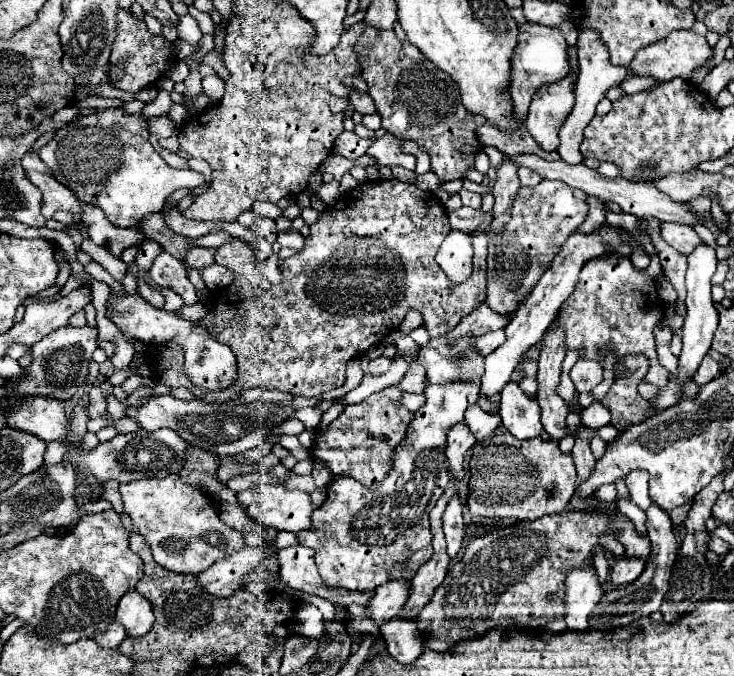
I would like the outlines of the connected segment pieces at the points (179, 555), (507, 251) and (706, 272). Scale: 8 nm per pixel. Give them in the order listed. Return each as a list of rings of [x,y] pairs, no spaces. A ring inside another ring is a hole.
[[[178,475],[120,485],[120,495],[134,531],[146,539],[156,563],[168,571],[196,575],[246,547],[244,533],[228,527],[218,517],[210,497],[190,485],[184,485]]]
[[[542,181],[536,187],[522,187],[512,203],[510,209],[510,221],[506,223],[506,227],[498,233],[498,237],[490,239],[490,247],[488,247],[488,277],[486,277],[486,305],[492,311],[498,311],[502,315],[514,315],[514,311],[518,311],[518,303],[522,303],[522,299],[526,299],[526,295],[530,293],[530,287],[534,287],[534,283],[542,277],[542,271],[546,267],[550,267],[554,255],[558,255],[558,249],[562,247],[562,241],[568,239],[568,235],[572,235],[582,221],[586,219],[586,193],[566,187],[566,183],[558,183],[558,181]]]
[[[698,245],[688,255],[688,273],[686,273],[688,295],[684,301],[688,315],[686,315],[686,321],[682,327],[682,351],[678,355],[678,375],[676,375],[676,379],[668,379],[666,387],[658,389],[658,395],[654,399],[648,399],[648,403],[652,403],[654,411],[664,411],[682,399],[682,387],[686,385],[686,381],[694,381],[694,375],[696,375],[702,359],[710,351],[712,337],[714,337],[714,331],[718,327],[718,311],[716,311],[714,301],[710,297],[710,279],[716,271],[716,263],[718,263],[718,259],[716,259],[714,247],[710,247],[710,245]]]

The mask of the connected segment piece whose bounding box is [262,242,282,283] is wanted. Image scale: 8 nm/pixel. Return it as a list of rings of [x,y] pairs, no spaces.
[[[278,242],[272,244],[273,253],[270,255],[270,259],[266,261],[266,265],[262,267],[262,273],[264,277],[270,281],[270,283],[280,283],[282,281],[282,273],[278,269],[278,252],[281,249],[281,246]]]

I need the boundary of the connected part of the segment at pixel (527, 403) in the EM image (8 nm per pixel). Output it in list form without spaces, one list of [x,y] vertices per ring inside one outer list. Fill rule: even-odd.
[[[508,383],[502,391],[502,407],[500,407],[502,425],[516,439],[534,439],[540,437],[544,427],[540,423],[540,407],[536,401],[530,401],[522,389],[514,383]]]

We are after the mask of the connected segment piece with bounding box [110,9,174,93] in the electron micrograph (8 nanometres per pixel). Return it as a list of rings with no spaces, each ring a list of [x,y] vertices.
[[[118,11],[118,39],[114,39],[114,51],[110,57],[110,63],[118,63],[120,59],[124,59],[124,77],[114,83],[114,87],[122,89],[122,91],[130,91],[136,93],[152,83],[156,83],[156,79],[160,75],[164,75],[172,65],[174,65],[174,55],[170,53],[170,47],[164,47],[164,39],[162,37],[152,37],[144,25],[144,21],[138,21],[130,11]]]

